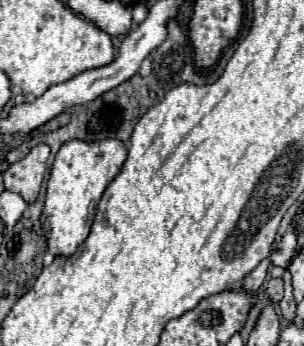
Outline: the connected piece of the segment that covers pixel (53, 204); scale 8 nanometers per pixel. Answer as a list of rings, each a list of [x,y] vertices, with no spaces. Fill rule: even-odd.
[[[107,138],[99,142],[71,140],[59,148],[55,162],[51,166],[45,208],[41,214],[41,224],[51,254],[71,256],[77,250],[77,246],[87,238],[99,198],[103,196],[107,184],[119,172],[125,158],[127,148],[123,142],[119,142],[119,138]]]

